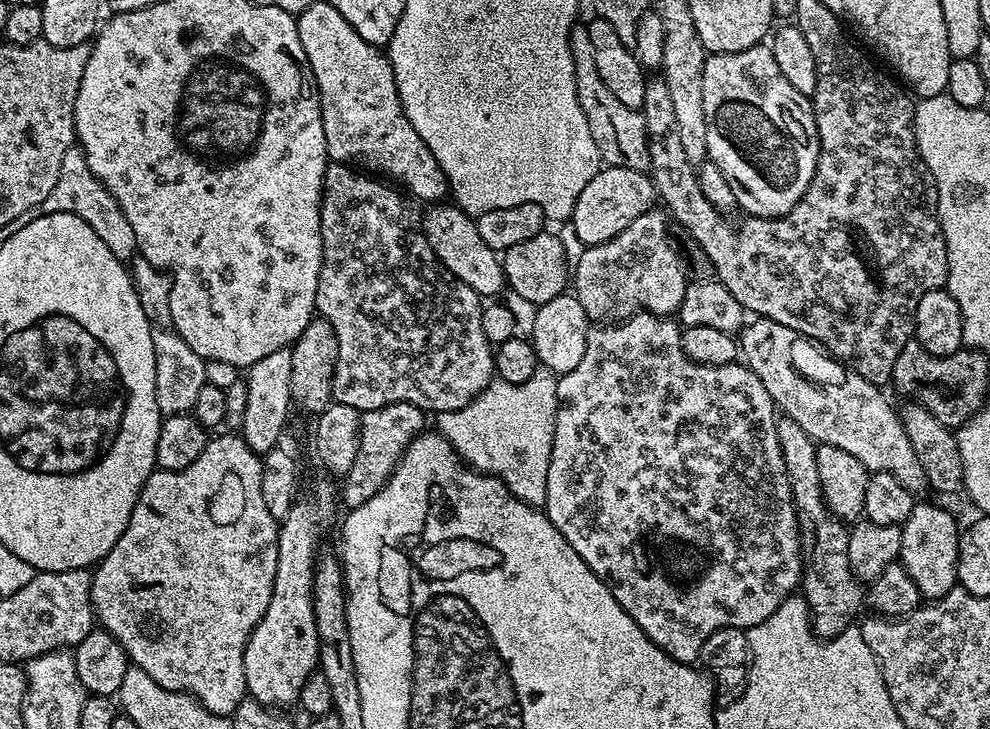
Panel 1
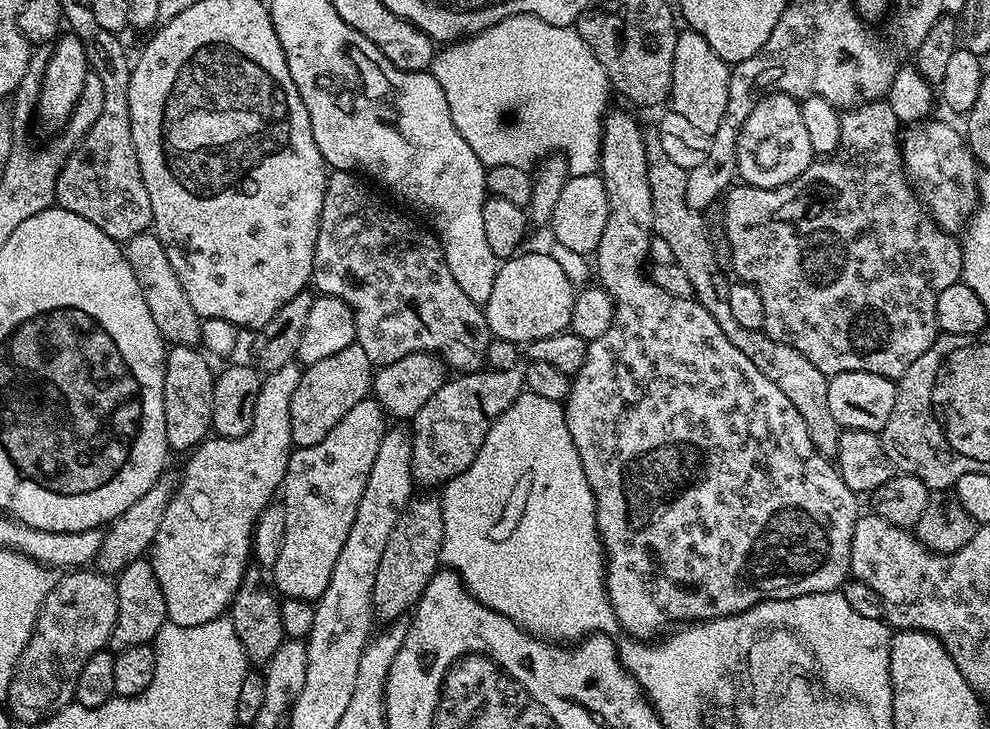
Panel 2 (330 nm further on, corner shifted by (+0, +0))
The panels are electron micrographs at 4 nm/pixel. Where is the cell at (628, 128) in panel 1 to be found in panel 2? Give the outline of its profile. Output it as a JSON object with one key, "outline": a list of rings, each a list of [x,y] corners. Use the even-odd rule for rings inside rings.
{"outline":[[[645,135],[644,145],[648,147],[653,233],[661,236],[670,245],[670,250],[674,250],[675,264],[686,270],[690,286],[694,286],[694,299],[708,311],[714,322],[718,322],[718,326],[722,326],[722,334],[726,334],[731,344],[738,346],[738,350],[742,350],[742,354],[746,354],[746,358],[750,358],[750,362],[754,362],[754,366],[758,366],[758,370],[762,370],[762,374],[766,374],[766,378],[770,378],[770,382],[774,382],[774,386],[778,386],[778,390],[782,390],[790,402],[794,402],[798,414],[802,414],[802,422],[806,422],[810,442],[814,442],[816,449],[824,456],[835,457],[842,429],[838,422],[834,422],[834,414],[830,414],[829,377],[818,370],[818,366],[814,366],[806,354],[798,354],[794,346],[786,346],[786,342],[778,342],[762,330],[746,330],[746,326],[741,326],[735,320],[725,289],[716,288],[716,280],[722,279],[724,272],[720,269],[720,260],[712,245],[713,233],[709,232],[701,209],[692,208],[686,198],[687,171],[670,162],[666,150],[662,150],[659,135]]]}

